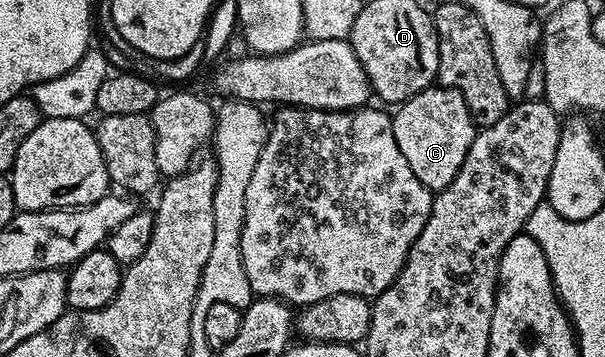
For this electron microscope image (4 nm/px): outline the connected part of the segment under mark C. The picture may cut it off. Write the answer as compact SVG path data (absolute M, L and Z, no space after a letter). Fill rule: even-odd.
M433 85L395 108L392 128L394 141L398 141L398 149L402 149L402 157L406 157L414 177L435 193L446 189L446 185L458 177L458 169L462 169L462 161L466 161L466 153L470 153L478 124L473 121L460 91Z

